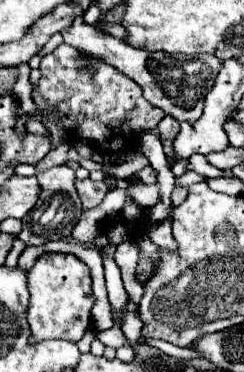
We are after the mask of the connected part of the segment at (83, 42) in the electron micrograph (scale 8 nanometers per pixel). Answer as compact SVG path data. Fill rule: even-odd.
M83 16L73 18L71 26L65 28L61 34L63 34L65 44L75 46L77 50L91 54L93 58L105 60L107 64L115 66L119 72L123 72L125 76L135 80L141 86L143 98L149 104L161 108L167 116L173 116L175 120L185 120L189 124L195 124L195 120L201 118L205 94L213 88L213 86L209 86L209 68L212 75L216 76L222 66L222 63L211 54L199 54L197 56L175 54L175 56L169 56L169 54L137 50L137 48L125 44L123 40L117 40L111 34L105 34L99 28L87 24L83 20Z

